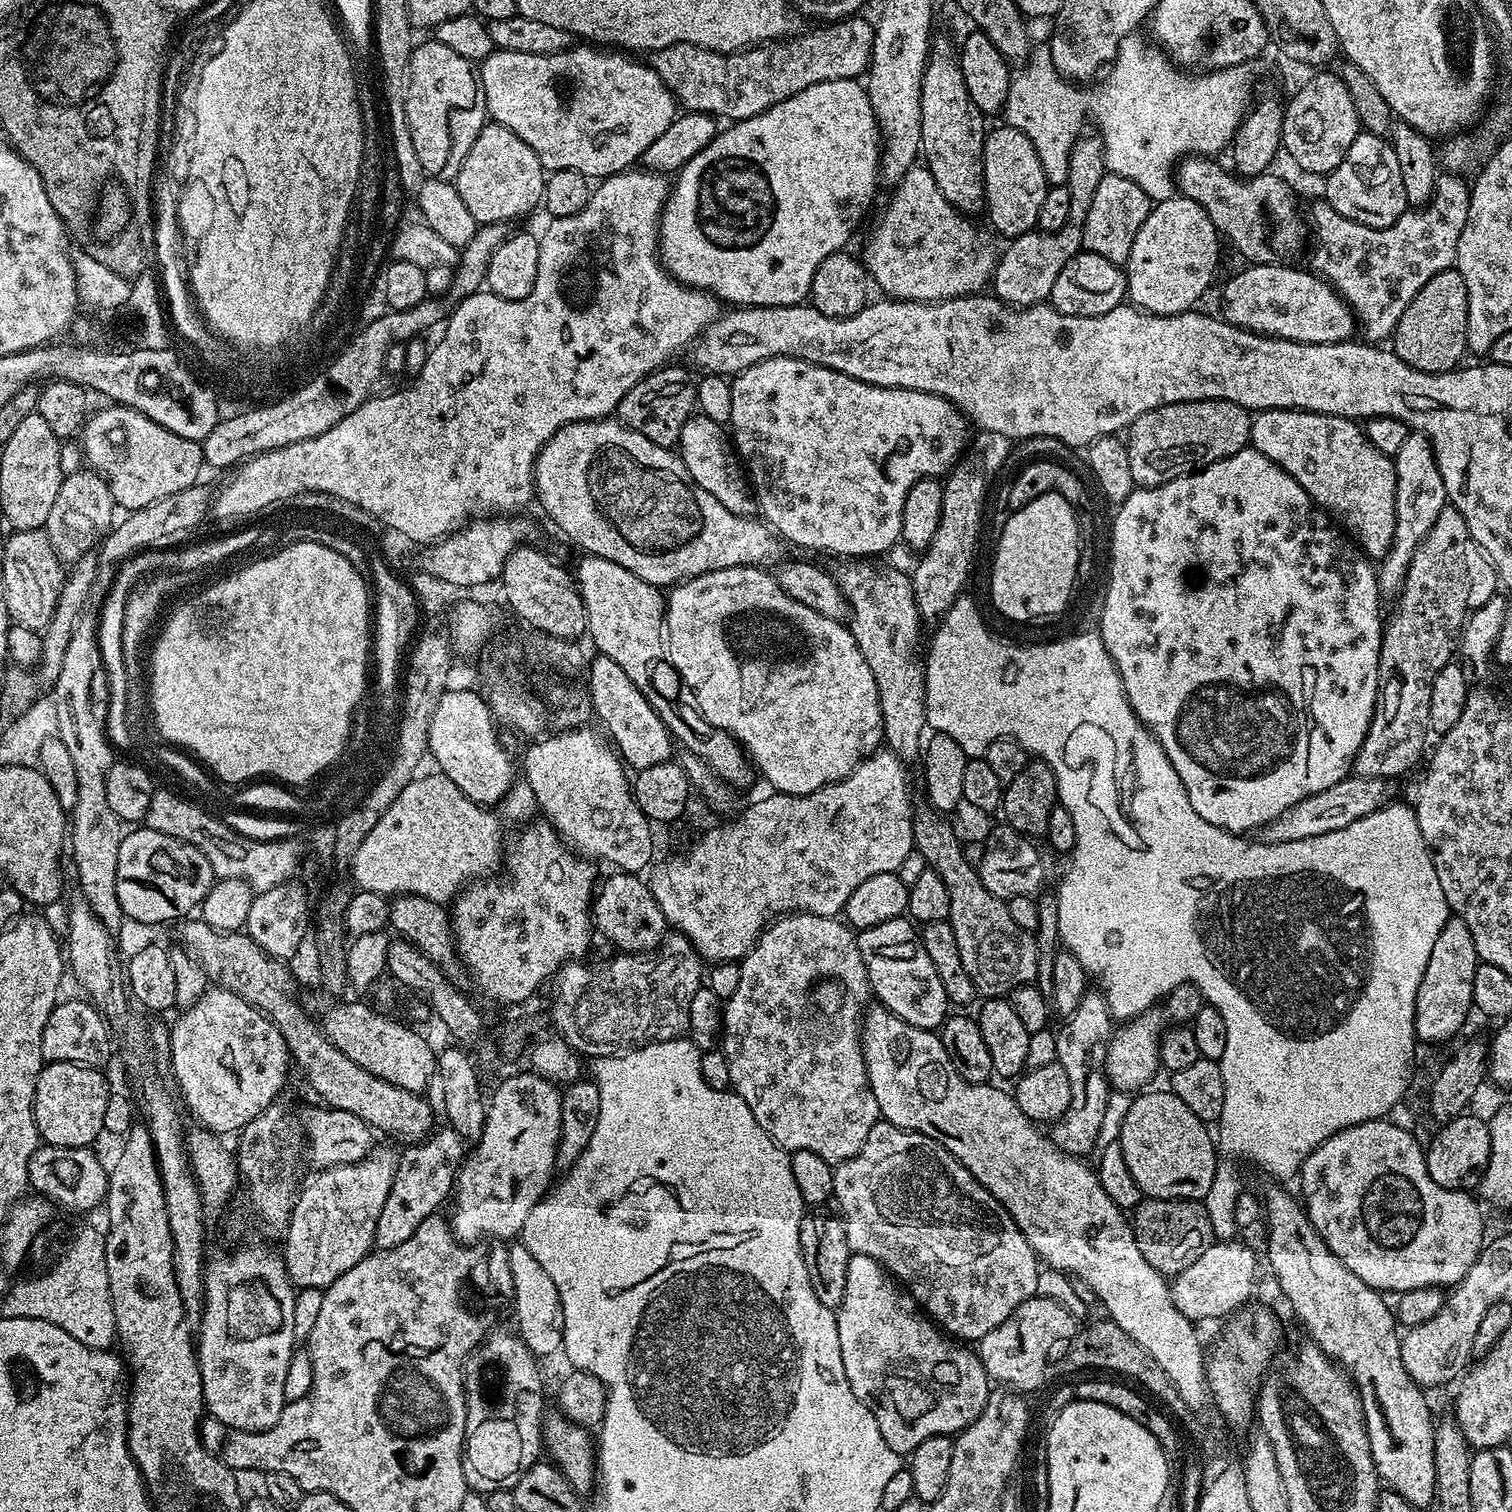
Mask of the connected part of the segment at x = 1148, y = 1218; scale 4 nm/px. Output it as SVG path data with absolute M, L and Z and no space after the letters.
M1149 1196L1141 1199L1140 1205L1130 1216L1132 1233L1142 1250L1142 1258L1154 1266L1165 1278L1175 1278L1186 1266L1194 1266L1214 1243L1210 1214L1204 1203L1198 1200L1167 1200Z

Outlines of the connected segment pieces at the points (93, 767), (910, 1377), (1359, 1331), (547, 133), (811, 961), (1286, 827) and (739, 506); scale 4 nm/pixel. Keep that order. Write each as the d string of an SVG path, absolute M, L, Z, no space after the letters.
M203 483L191 484L186 490L178 490L178 494L170 494L167 498L158 498L158 502L150 502L150 506L133 508L127 513L124 521L117 523L105 535L98 546L97 573L89 590L89 597L86 598L84 609L77 618L73 632L70 634L70 642L66 647L66 654L62 659L61 672L58 674L55 683L50 688L50 699L56 704L58 718L58 735L62 742L66 742L66 750L70 750L70 758L74 761L74 775L78 778L78 802L70 809L70 856L76 863L76 880L80 883L79 895L94 910L94 914L106 926L109 932L119 933L120 923L125 923L126 917L122 906L118 902L118 846L122 839L122 822L110 810L110 802L106 802L106 774L114 762L114 749L108 743L108 736L104 733L104 708L98 706L92 699L96 696L96 688L92 683L96 676L101 675L100 647L96 641L96 626L100 622L100 608L104 604L108 592L112 588L112 581L116 578L116 569L130 556L143 553L146 549L154 550L178 548L189 539L187 537L210 516L210 492L203 488Z
M855 1254L849 1255L848 1265L846 1266L846 1294L836 1312L836 1325L838 1326L838 1346L842 1346L842 1366L846 1366L846 1378L850 1382L850 1390L854 1390L858 1402L862 1402L874 1414L874 1418L882 1430L882 1438L886 1438L886 1446L890 1446L890 1450L901 1454L910 1454L919 1444L926 1442L926 1438L931 1436L952 1436L963 1432L982 1414L990 1395L990 1381L979 1355L973 1349L972 1352L968 1349L971 1347L965 1346L963 1343L945 1335L925 1315L912 1295L897 1283L892 1273L883 1268L874 1258Z
M1276 1186L1280 1188L1268 1188L1264 1192L1265 1200L1262 1200L1262 1208L1263 1211L1266 1213L1266 1220L1268 1216L1268 1264L1270 1267L1272 1267L1272 1272L1274 1275L1276 1275L1276 1284L1278 1287L1280 1287L1280 1292L1282 1295L1285 1296L1286 1299L1288 1299L1288 1304L1290 1307L1292 1307L1292 1312L1294 1315L1297 1316L1298 1319L1300 1319L1300 1324L1302 1327L1305 1328L1306 1331L1308 1331L1307 1339L1311 1341L1311 1343L1316 1344L1319 1346L1320 1349L1322 1349L1325 1354L1327 1354L1328 1358L1330 1360L1336 1361L1337 1364L1340 1365L1341 1368L1344 1369L1345 1372L1348 1373L1349 1376L1352 1378L1352 1383L1356 1386L1356 1393L1360 1395L1360 1405L1362 1406L1362 1410L1364 1411L1364 1425L1366 1426L1366 1434L1368 1435L1368 1438L1370 1440L1370 1454L1374 1458L1374 1462L1376 1463L1376 1472L1380 1476L1381 1481L1391 1491L1394 1491L1398 1493L1402 1498L1406 1498L1406 1502L1410 1502L1417 1508L1418 1510L1424 1510L1424 1507L1431 1505L1433 1501L1435 1501L1436 1498L1436 1483L1434 1482L1434 1438L1436 1437L1436 1424L1434 1423L1434 1419L1432 1420L1432 1412L1430 1409L1428 1409L1428 1400L1424 1395L1426 1395L1425 1389L1421 1387L1421 1385L1418 1385L1414 1382L1414 1378L1410 1378L1410 1374L1406 1374L1406 1368L1402 1366L1402 1356L1401 1356L1401 1350L1400 1350L1400 1338L1401 1333L1399 1331L1396 1332L1396 1328L1398 1329L1398 1321L1394 1315L1393 1309L1390 1307L1389 1301L1388 1304L1383 1295L1381 1293L1377 1292L1376 1289L1371 1288L1370 1286L1366 1286L1366 1282L1362 1282L1362 1278L1358 1278L1358 1274L1354 1274L1354 1270L1346 1270L1346 1266L1342 1263L1342 1261L1333 1254L1329 1248L1326 1246L1326 1242L1321 1238L1320 1235L1316 1232L1316 1227L1313 1226L1312 1221L1308 1219L1307 1211L1302 1207L1301 1201L1299 1199L1296 1200L1294 1197L1291 1196L1290 1193L1287 1192L1287 1187L1284 1186Z
M573 46L558 54L518 54L494 50L478 68L484 104L495 123L506 126L538 154L548 172L578 170L589 178L616 176L629 171L640 156L678 115L676 97L658 78L651 63L631 60L620 50Z
M793 912L773 919L768 927L756 939L756 945L739 961L742 978L738 981L738 990L723 1005L722 1051L726 1058L726 1066L730 1066L731 1091L750 1106L750 1114L758 1118L758 1126L770 1134L770 1138L785 1152L791 1154L798 1150L810 1150L810 1154L818 1154L818 1158L835 1166L843 1160L852 1160L862 1150L862 1142L866 1142L866 1134L881 1119L878 1102L870 1090L870 1082L866 1074L864 1052L860 1048L860 1025L866 1009L870 1004L870 989L866 966L862 962L862 954L856 945L853 929L843 919L835 916L819 916L805 912Z
M1350 774L1342 782L1330 786L1330 790L1322 790L1302 802L1298 802L1283 812L1274 822L1265 824L1259 829L1258 836L1265 844L1278 842L1298 842L1302 838L1318 838L1318 834L1330 834L1334 830L1342 830L1350 826L1350 822L1358 822L1358 818L1366 818L1379 812L1385 804L1393 799L1389 781L1381 777L1362 777Z
M699 414L693 415L682 428L678 452L690 476L694 478L698 486L702 486L708 494L717 498L726 510L739 516L753 517L757 513L756 499L752 495L745 469L723 425Z

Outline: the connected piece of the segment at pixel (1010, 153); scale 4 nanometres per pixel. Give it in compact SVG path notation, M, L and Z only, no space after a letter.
M999 126L984 137L984 208L988 220L1004 238L1021 236L1038 225L1038 210L1049 190L1034 142L1022 130Z

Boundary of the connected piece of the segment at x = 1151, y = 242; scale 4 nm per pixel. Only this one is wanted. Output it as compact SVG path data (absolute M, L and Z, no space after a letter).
M1179 194L1159 201L1146 222L1142 222L1142 230L1138 230L1138 238L1134 238L1134 246L1130 246L1126 261L1127 299L1143 312L1155 316L1195 309L1216 276L1220 244L1220 233L1214 222L1210 222L1210 214L1206 214L1198 202Z

